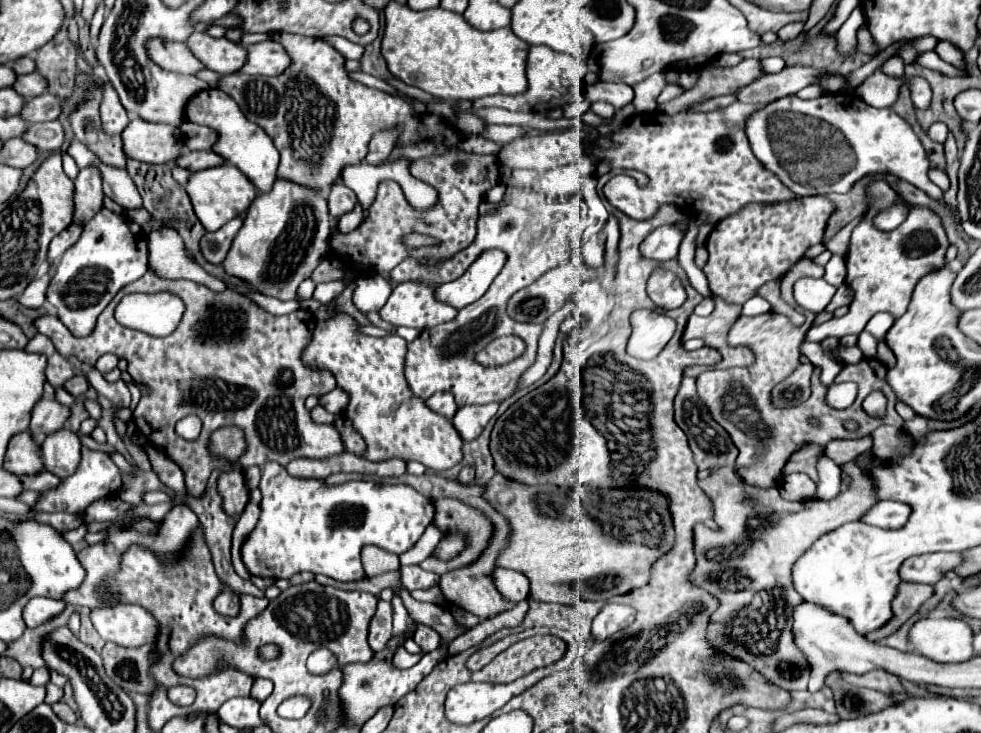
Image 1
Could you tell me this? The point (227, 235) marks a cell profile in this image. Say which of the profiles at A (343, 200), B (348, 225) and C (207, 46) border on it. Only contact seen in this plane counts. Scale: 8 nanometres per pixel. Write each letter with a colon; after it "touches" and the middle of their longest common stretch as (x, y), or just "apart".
A: apart
B: apart
C: apart

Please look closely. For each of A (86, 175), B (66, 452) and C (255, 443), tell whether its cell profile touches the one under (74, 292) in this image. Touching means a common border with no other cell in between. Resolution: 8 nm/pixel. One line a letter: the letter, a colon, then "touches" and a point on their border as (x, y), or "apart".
A: touches (92, 217)
B: apart
C: touches (100, 313)

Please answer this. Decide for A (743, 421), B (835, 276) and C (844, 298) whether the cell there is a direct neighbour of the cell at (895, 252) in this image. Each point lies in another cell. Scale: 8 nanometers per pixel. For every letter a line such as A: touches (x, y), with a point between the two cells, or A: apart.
A: touches (808, 331)
B: touches (846, 269)
C: touches (851, 292)

